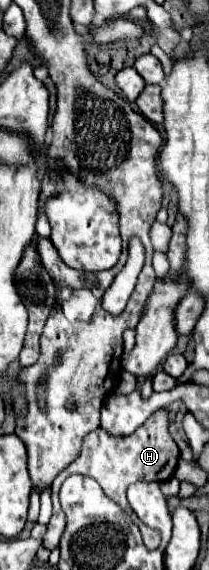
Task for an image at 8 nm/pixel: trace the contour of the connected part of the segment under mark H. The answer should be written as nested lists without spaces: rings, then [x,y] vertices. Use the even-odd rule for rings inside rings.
[[[159,408],[157,412],[153,412],[147,422],[143,426],[139,426],[133,434],[129,436],[113,436],[109,434],[107,430],[103,428],[97,428],[93,430],[91,434],[87,434],[87,438],[83,438],[83,448],[81,448],[81,454],[79,458],[69,466],[65,468],[55,480],[53,480],[53,486],[51,486],[51,498],[53,498],[53,516],[51,516],[51,522],[47,526],[47,532],[43,536],[43,546],[47,550],[55,550],[59,546],[59,540],[61,540],[61,534],[65,530],[65,514],[59,506],[59,488],[63,484],[63,480],[71,474],[85,474],[85,476],[91,476],[93,480],[99,482],[99,486],[103,488],[103,492],[115,500],[129,516],[137,518],[135,512],[131,510],[127,498],[125,498],[125,492],[127,488],[133,484],[133,482],[165,482],[169,480],[173,474],[175,474],[175,468],[177,468],[177,462],[179,462],[179,448],[177,444],[171,440],[169,432],[167,432],[167,424],[169,424],[169,416],[167,416],[167,410],[165,408]]]

